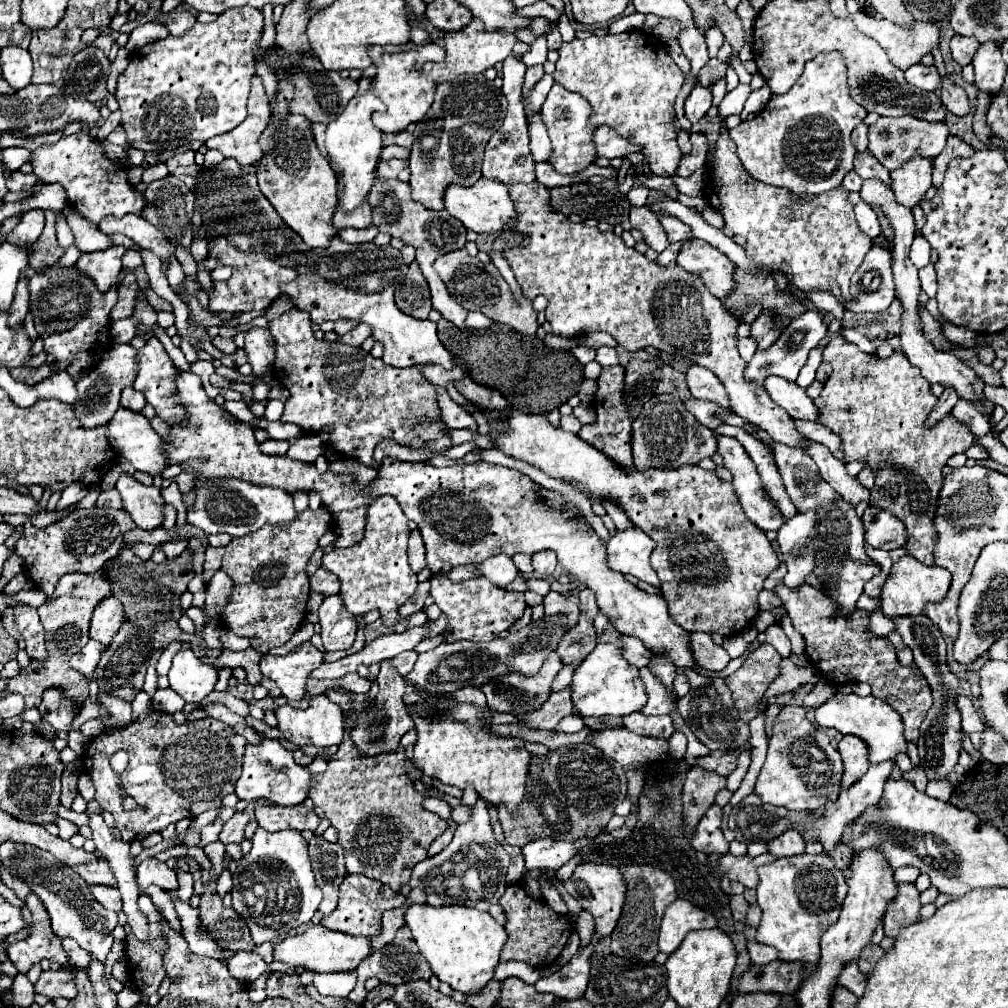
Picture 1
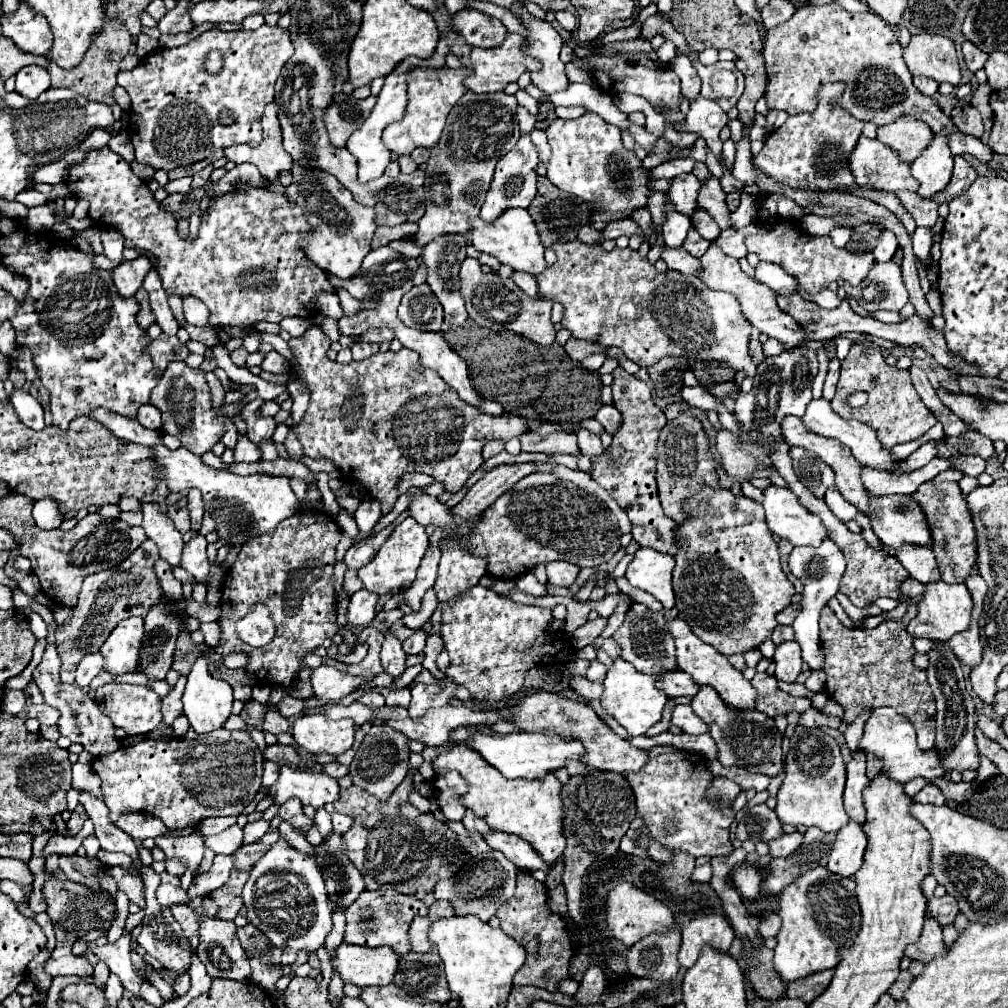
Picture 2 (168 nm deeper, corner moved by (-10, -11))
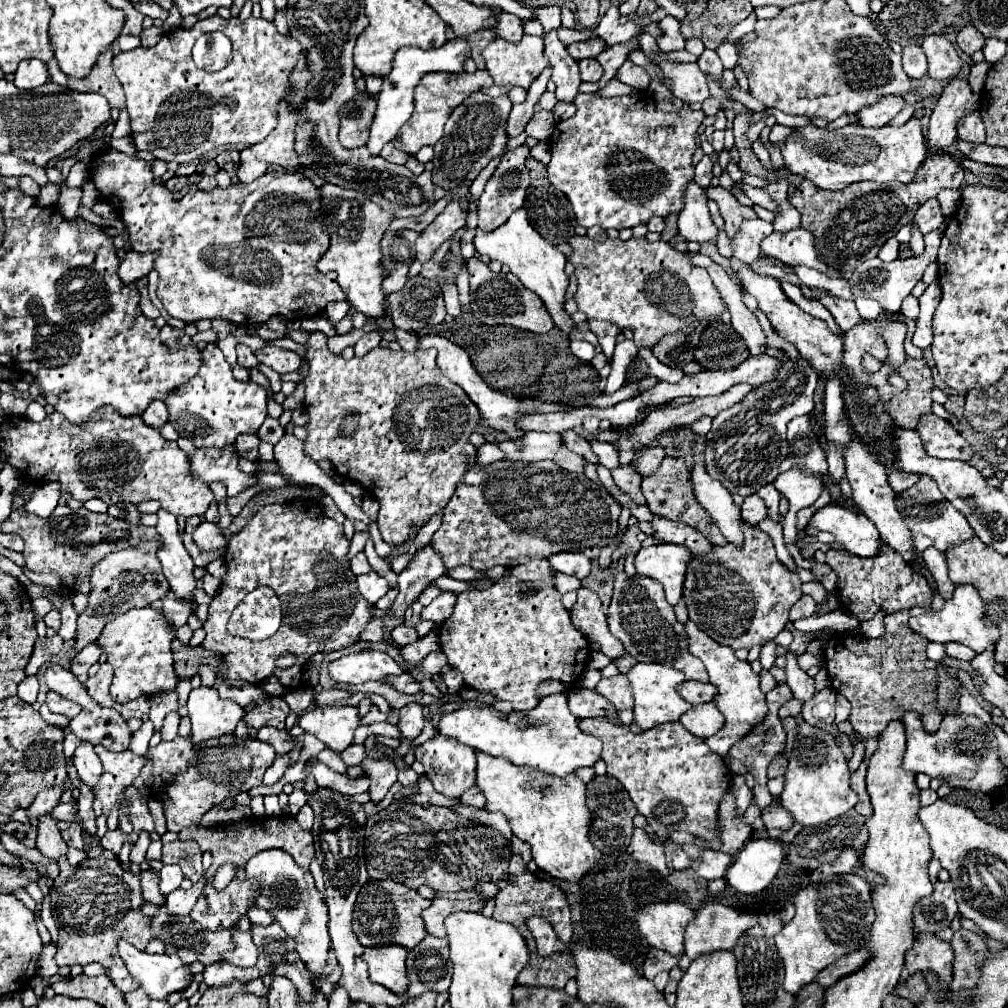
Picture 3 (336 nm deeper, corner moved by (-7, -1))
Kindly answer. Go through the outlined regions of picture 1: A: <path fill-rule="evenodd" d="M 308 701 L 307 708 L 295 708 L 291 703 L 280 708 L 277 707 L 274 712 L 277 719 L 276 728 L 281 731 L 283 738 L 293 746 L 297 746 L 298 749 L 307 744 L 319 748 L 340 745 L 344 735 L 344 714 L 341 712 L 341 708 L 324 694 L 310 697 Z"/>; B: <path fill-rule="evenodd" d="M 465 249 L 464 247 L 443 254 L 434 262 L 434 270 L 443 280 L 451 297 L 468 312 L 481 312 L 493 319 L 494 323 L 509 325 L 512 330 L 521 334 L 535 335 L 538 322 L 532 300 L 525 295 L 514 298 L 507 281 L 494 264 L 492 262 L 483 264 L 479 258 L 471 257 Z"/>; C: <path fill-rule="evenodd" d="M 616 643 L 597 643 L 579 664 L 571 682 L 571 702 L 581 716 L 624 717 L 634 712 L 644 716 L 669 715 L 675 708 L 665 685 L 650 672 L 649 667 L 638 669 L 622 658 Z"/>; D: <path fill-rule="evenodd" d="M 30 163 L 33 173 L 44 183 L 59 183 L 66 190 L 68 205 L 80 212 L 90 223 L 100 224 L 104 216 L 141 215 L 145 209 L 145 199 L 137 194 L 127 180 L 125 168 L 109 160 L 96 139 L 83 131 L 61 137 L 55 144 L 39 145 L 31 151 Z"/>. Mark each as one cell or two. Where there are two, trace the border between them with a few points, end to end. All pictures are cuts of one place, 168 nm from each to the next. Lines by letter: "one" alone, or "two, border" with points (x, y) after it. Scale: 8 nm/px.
A: one
B: one
C: two, border (639, 669), (638, 673), (645, 693), (645, 702), (638, 711)
D: one

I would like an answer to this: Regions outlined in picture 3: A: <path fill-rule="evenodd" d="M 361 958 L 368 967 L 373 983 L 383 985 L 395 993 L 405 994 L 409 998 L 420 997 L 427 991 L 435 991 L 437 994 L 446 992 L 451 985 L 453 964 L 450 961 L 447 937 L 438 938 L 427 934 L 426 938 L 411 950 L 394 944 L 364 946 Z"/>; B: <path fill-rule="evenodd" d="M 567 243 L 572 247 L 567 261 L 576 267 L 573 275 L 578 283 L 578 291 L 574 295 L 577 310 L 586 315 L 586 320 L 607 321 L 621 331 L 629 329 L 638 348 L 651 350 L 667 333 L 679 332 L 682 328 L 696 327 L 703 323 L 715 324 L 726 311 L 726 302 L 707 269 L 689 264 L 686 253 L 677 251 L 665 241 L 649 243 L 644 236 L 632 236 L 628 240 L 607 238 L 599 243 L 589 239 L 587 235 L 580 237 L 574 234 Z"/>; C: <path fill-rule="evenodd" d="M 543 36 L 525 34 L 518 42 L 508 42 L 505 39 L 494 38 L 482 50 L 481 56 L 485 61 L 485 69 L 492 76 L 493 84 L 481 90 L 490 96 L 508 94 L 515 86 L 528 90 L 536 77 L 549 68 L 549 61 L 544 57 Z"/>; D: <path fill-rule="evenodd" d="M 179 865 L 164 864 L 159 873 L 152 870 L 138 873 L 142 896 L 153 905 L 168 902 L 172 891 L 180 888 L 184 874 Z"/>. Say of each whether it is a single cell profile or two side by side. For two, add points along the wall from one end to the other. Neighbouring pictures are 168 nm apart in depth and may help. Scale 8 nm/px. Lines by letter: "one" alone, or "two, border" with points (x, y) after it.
A: two, border (407, 950), (404, 961), (408, 981), (405, 993)
B: one
C: one
D: two, border (159, 873), (158, 889), (168, 897)

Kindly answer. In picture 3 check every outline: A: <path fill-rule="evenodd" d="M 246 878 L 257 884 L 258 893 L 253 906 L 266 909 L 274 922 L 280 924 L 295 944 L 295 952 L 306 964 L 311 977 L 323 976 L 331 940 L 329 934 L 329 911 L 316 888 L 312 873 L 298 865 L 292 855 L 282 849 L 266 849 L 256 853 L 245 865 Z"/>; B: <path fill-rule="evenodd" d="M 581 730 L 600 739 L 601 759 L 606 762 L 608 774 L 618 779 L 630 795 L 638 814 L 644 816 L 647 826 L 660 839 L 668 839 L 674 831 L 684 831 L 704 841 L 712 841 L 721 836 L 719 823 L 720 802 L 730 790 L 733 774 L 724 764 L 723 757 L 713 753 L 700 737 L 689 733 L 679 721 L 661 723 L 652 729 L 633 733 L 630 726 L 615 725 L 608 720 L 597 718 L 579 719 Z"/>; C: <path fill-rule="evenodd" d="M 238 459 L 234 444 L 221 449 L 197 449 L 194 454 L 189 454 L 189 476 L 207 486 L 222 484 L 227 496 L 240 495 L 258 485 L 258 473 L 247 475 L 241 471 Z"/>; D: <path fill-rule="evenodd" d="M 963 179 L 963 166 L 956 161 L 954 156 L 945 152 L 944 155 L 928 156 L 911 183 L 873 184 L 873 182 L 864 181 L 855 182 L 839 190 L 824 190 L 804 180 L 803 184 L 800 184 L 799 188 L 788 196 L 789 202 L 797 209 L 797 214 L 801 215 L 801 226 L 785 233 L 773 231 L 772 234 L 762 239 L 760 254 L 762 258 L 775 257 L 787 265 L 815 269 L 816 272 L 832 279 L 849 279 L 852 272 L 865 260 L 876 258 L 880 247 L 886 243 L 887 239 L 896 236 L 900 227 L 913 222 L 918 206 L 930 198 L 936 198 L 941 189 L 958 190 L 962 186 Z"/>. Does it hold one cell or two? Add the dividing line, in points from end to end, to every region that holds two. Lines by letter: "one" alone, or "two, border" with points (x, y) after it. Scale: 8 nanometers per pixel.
A: one
B: one
C: one
D: two, border (801, 225), (815, 238), (814, 243), (818, 255), (828, 264), (838, 268), (843, 277)

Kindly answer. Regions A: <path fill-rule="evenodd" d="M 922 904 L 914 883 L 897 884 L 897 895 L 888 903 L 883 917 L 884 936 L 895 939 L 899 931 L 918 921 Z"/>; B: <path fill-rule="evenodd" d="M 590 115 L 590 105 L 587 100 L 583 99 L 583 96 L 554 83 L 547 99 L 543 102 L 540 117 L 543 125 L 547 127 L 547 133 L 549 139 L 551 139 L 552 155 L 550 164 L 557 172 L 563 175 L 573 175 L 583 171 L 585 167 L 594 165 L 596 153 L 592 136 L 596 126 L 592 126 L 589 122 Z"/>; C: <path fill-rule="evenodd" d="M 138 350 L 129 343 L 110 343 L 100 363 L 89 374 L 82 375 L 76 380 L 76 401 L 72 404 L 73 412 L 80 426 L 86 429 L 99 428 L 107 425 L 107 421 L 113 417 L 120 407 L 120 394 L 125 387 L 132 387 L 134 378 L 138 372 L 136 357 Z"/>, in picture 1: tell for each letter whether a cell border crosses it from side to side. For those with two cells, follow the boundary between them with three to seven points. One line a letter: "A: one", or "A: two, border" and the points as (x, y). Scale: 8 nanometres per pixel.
A: one
B: one
C: one

